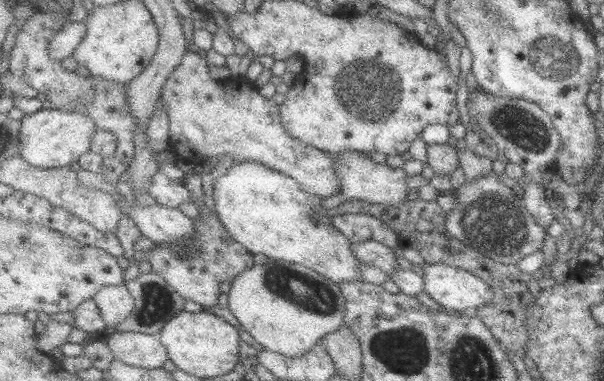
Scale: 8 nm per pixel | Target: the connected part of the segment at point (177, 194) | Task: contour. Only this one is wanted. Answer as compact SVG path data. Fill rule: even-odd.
M159 170L150 182L148 190L150 196L159 205L179 208L183 202L191 202L191 192L185 188L184 183L170 179L163 171Z

